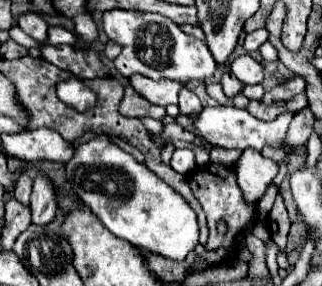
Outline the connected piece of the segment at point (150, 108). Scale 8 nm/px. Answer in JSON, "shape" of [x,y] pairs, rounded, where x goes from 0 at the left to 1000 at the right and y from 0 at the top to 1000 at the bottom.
{"shape":[[[388,301],[388,336],[376,350],[370,392],[382,406],[401,413],[444,413],[444,406],[469,406],[481,420],[500,420],[512,406],[512,378],[500,371],[475,371],[469,357],[450,357],[450,343],[425,336],[425,322],[413,322],[413,301]]]}

